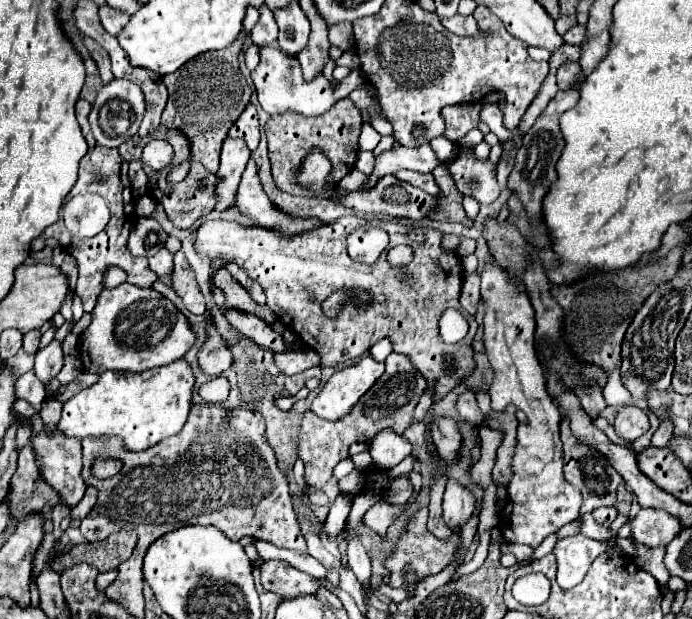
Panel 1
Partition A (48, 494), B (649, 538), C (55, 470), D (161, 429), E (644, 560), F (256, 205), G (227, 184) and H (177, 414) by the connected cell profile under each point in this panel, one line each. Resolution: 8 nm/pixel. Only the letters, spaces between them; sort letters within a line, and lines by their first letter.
A
B
C
D H
E
F
G

